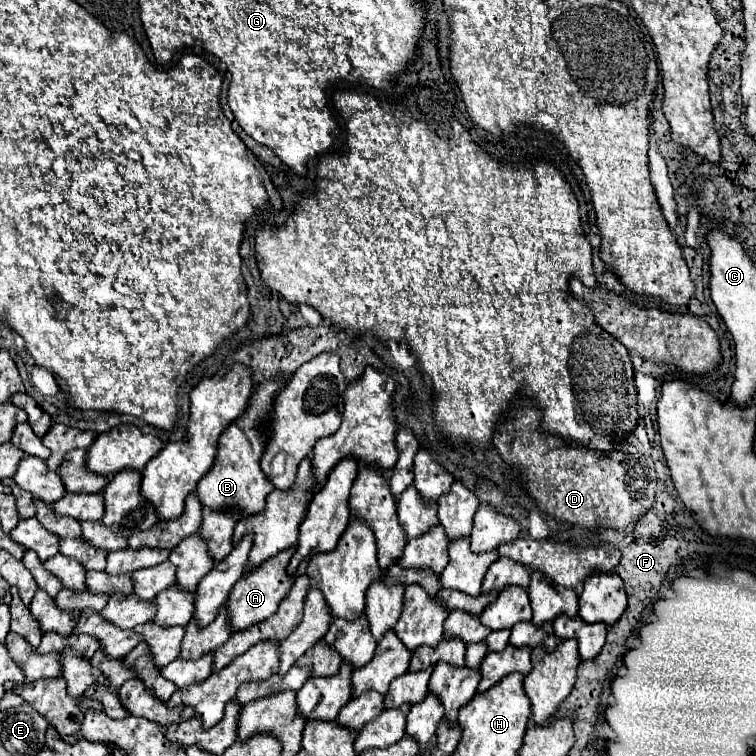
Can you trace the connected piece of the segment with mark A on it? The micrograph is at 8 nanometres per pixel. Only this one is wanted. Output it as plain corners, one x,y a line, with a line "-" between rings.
296,546
294,548
288,548
284,552
278,552
276,556
264,560
264,564
256,566
254,570
246,570
242,574
242,578
234,584
232,592
230,592
230,600
228,600
228,612
230,612
230,624
232,624
232,630
246,630
266,618
270,618
276,610
278,610
278,604
280,600
290,592
292,584
294,584
294,578
298,578
302,574
302,570
296,570
296,576
288,574
288,564
290,564
290,558
294,554

